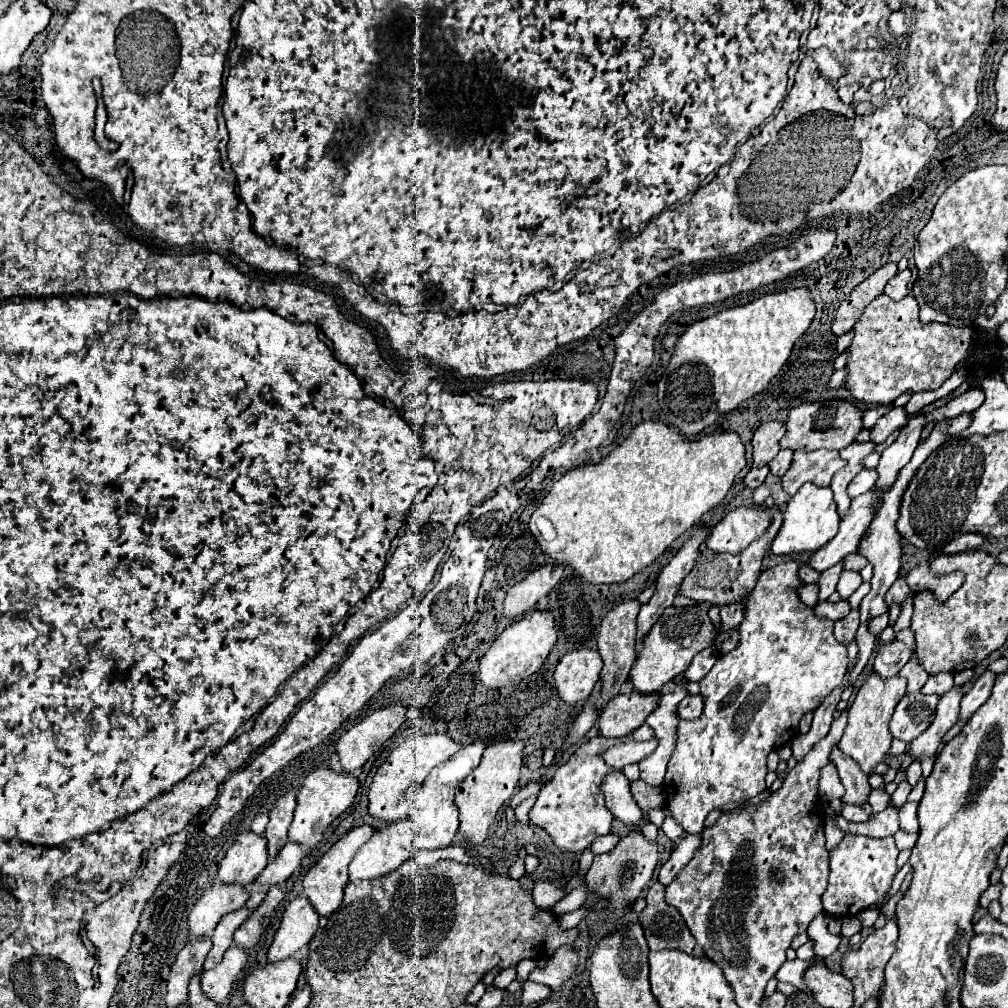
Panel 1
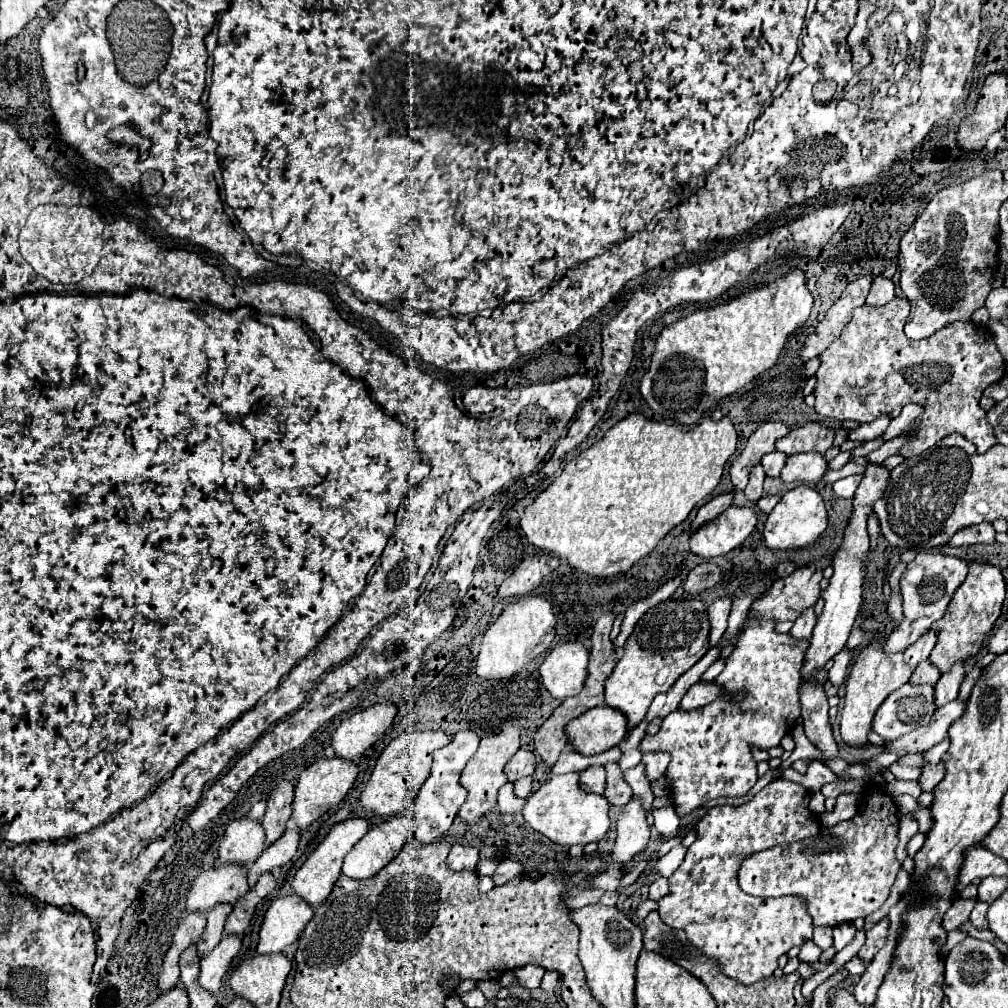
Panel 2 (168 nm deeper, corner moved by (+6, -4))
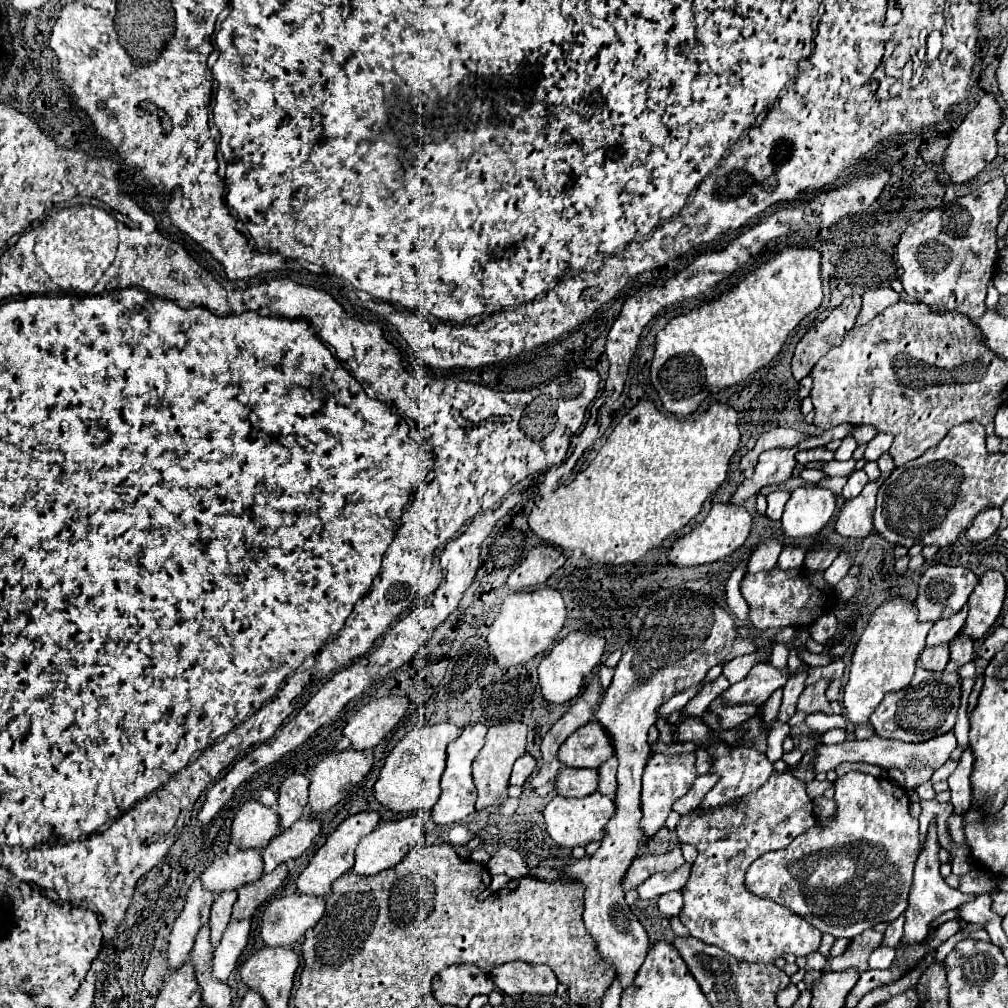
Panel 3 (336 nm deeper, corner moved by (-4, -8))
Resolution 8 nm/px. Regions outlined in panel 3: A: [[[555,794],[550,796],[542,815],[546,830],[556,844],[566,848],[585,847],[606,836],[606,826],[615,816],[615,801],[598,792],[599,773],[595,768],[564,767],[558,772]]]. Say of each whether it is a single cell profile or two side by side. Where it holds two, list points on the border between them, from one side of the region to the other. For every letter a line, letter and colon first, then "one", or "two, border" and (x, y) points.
A: two, border (597, 791), (583, 797), (555, 793)

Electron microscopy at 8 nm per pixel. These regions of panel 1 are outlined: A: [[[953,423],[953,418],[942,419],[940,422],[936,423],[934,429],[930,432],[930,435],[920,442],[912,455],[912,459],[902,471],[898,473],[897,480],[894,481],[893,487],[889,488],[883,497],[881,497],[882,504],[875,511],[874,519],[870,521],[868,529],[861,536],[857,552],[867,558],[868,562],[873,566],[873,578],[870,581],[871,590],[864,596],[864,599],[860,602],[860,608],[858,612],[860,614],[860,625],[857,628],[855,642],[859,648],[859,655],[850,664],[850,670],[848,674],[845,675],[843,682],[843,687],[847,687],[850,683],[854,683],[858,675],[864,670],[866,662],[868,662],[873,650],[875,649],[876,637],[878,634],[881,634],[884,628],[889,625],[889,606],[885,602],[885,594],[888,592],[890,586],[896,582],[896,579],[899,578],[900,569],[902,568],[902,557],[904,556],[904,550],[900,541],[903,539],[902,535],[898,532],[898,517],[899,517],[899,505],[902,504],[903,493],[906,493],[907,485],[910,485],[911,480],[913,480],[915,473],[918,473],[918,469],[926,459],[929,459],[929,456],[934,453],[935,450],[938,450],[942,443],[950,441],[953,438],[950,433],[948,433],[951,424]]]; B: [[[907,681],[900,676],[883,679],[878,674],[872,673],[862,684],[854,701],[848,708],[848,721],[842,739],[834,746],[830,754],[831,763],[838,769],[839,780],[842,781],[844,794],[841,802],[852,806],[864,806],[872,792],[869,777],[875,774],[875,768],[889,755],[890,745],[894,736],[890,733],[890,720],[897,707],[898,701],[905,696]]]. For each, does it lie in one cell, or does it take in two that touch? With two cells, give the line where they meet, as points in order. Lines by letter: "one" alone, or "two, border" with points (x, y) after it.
A: two, border (888, 611), (886, 610), (882, 614), (876, 615), (868, 623), (868, 630), (875, 637)
B: two, border (837, 745), (852, 760), (868, 777)

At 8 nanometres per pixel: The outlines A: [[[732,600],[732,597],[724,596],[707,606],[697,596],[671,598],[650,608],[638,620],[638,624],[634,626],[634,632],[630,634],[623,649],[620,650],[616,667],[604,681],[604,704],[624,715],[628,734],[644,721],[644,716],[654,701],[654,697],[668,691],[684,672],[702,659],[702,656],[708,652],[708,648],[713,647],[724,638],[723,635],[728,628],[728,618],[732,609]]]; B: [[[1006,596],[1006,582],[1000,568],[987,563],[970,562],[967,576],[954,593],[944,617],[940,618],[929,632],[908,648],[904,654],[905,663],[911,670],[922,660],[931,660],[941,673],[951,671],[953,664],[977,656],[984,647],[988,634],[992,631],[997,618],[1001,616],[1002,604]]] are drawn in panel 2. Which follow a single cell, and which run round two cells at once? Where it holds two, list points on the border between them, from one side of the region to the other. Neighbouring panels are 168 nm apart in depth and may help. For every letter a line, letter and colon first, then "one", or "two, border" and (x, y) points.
A: two, border (708, 606), (706, 612), (710, 625), (708, 637), (710, 646)
B: two, border (931, 629), (933, 628), (936, 631), (936, 640), (929, 653), (929, 658)

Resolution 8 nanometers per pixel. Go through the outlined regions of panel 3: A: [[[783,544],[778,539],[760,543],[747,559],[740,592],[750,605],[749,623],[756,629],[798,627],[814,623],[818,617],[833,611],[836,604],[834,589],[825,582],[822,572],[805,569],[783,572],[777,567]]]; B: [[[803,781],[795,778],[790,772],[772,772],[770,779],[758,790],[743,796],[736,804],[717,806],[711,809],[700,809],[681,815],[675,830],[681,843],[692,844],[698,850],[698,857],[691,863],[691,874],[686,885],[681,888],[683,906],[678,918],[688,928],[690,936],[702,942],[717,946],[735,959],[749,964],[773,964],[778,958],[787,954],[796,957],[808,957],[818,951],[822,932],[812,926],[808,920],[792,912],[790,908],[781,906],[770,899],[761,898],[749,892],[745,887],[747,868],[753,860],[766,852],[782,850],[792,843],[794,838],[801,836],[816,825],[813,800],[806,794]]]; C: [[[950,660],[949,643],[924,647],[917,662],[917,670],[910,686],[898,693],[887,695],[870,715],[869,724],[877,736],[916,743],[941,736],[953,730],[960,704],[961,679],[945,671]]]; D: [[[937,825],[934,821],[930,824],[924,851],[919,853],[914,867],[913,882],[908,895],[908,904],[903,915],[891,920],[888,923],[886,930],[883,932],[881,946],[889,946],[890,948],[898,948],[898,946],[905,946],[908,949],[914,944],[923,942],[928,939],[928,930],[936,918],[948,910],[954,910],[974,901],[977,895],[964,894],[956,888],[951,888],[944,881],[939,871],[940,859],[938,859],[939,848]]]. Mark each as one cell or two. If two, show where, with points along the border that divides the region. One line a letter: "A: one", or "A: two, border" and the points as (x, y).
A: two, border (776, 567), (766, 572), (745, 575)
B: one
C: two, border (917, 668), (922, 667), (939, 673), (945, 671)
D: two, border (903, 914), (903, 929), (901, 943)

